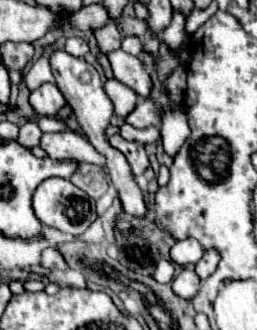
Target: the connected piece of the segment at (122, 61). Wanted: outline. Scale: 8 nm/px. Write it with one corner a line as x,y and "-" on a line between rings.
115,49
107,57
109,57
115,79
119,79
127,87
131,87
137,95
149,97
149,93
151,93
151,77
147,73
147,67
137,57
125,53
123,49

